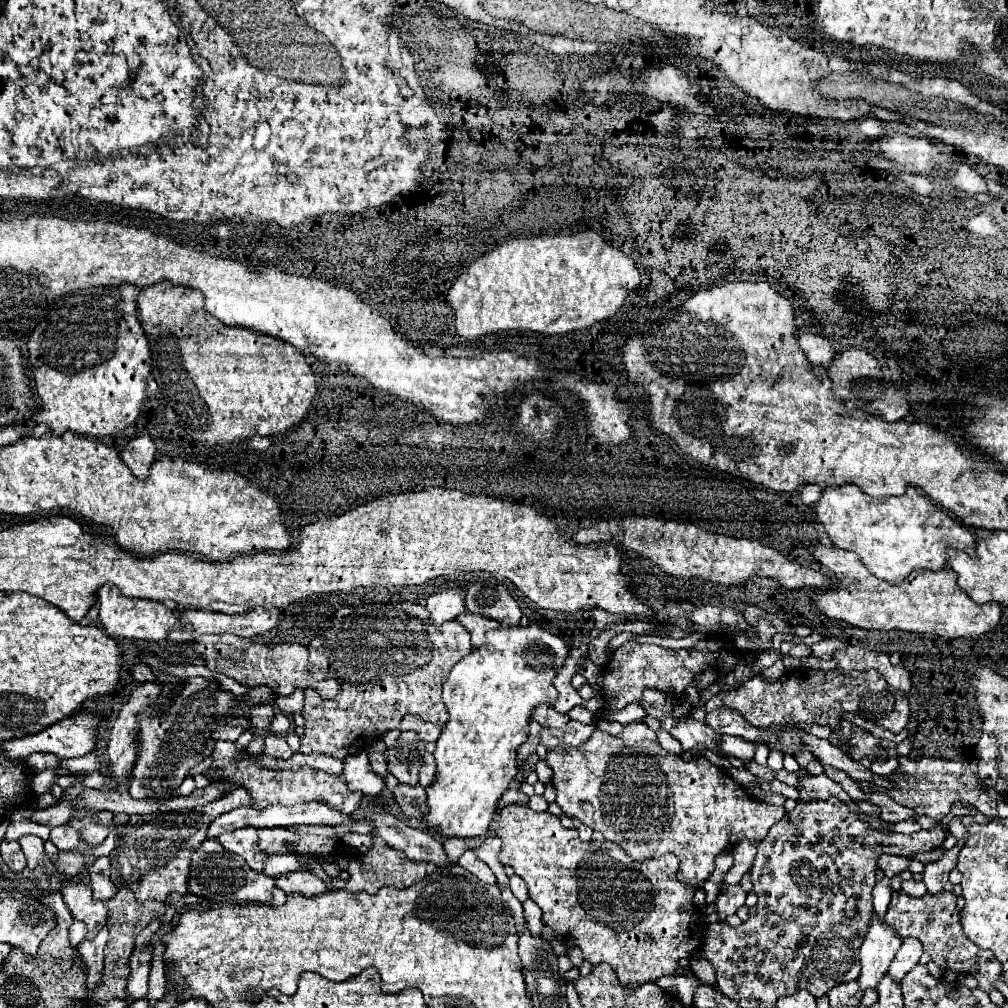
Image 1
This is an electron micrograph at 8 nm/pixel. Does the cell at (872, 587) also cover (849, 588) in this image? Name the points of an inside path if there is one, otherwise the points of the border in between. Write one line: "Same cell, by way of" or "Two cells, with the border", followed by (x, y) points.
Same cell, by way of (860, 586)

